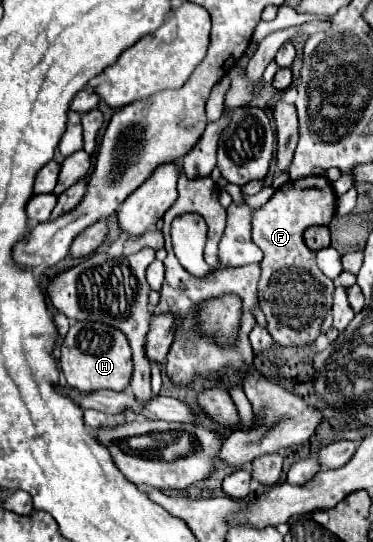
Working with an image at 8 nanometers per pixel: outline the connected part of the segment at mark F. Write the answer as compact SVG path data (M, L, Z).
M307 176L299 180L289 180L283 184L283 188L277 188L277 192L271 196L271 200L255 212L253 218L253 242L263 250L265 258L261 260L261 278L259 278L259 306L267 318L267 330L273 336L275 342L281 346L307 346L315 342L319 336L321 324L331 310L333 304L333 292L335 284L331 278L327 278L315 264L315 252L305 248L303 244L303 232L307 226L313 224L329 224L335 216L335 192L331 182L325 176Z

